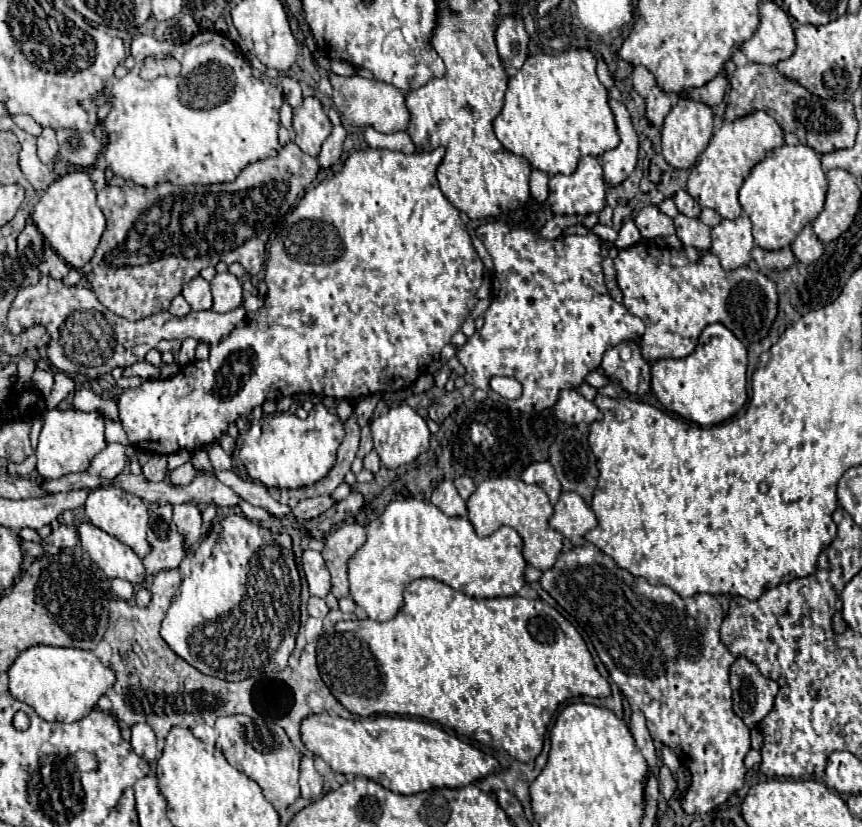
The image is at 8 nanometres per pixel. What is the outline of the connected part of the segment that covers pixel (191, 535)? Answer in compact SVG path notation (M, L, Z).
M183 502L173 506L173 522L177 524L179 532L185 536L187 544L195 544L201 538L201 512L197 504L193 502Z

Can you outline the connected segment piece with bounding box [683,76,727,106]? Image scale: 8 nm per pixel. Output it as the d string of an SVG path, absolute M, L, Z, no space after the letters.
M717 76L711 82L707 82L705 86L693 88L693 90L685 92L683 96L689 98L689 100L703 102L707 106L717 106L723 100L723 96L725 96L725 88L727 88L727 78L725 76Z

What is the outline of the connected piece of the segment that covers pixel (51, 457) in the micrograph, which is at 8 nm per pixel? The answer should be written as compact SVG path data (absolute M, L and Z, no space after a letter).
M47 410L43 418L43 430L37 446L37 474L43 480L57 480L71 472L85 472L91 460L105 450L107 442L103 438L103 418L97 412L79 410Z

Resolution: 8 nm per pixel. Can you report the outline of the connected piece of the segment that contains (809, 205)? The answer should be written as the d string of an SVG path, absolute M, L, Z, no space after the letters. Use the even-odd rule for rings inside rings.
M783 144L767 152L765 158L753 166L751 174L745 178L739 190L741 208L753 222L755 244L763 250L779 250L789 246L793 238L803 230L803 226L813 222L823 210L825 192L827 178L813 148L803 144Z

